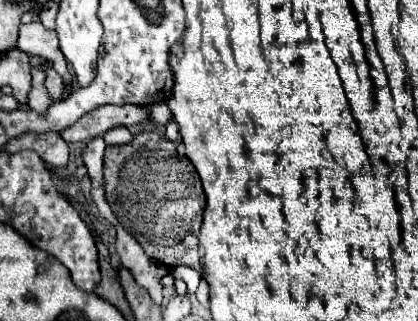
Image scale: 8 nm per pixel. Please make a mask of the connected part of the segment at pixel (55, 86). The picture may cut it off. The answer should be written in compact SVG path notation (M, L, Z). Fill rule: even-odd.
M50 70L50 72L46 72L46 76L50 76L50 98L54 100L54 102L58 102L58 100L62 100L62 78L60 78L60 74L58 72L54 72L54 70Z

